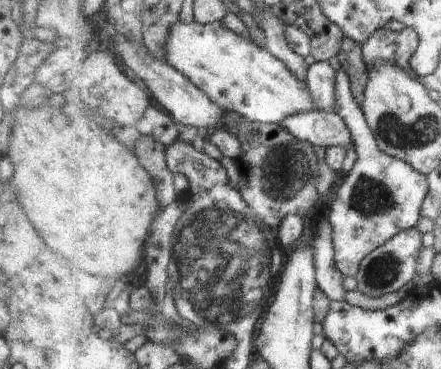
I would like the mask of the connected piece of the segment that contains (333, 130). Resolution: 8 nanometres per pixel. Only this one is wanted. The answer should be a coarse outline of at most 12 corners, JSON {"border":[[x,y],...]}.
{"border":[[310,111],[281,123],[301,141],[328,149],[354,143],[334,111]]}

